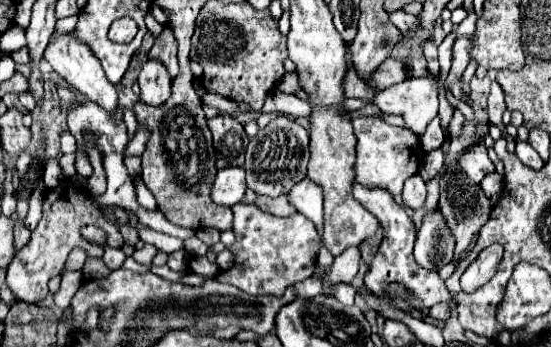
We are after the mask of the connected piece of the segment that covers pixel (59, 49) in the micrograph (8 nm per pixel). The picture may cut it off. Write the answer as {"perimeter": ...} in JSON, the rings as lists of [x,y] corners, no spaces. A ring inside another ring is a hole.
{"perimeter":[[[71,33],[61,35],[61,37],[51,37],[51,43],[47,45],[45,51],[45,59],[51,63],[51,67],[79,93],[83,93],[89,101],[97,103],[99,107],[103,107],[107,113],[115,113],[119,109],[119,101],[117,101],[117,89],[113,83],[107,81],[107,77],[103,75],[103,67],[99,63],[99,59],[95,59],[95,55],[91,55],[89,47],[83,47],[83,43],[79,43]]]}

